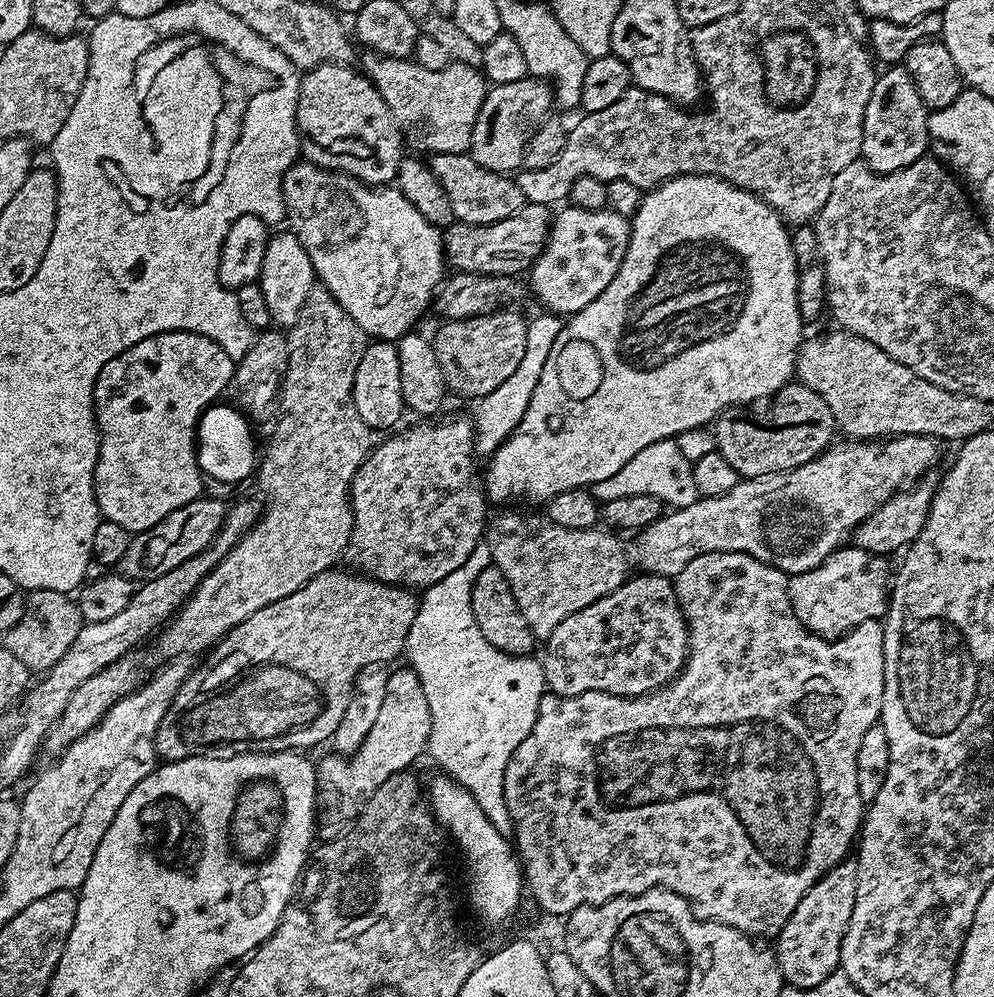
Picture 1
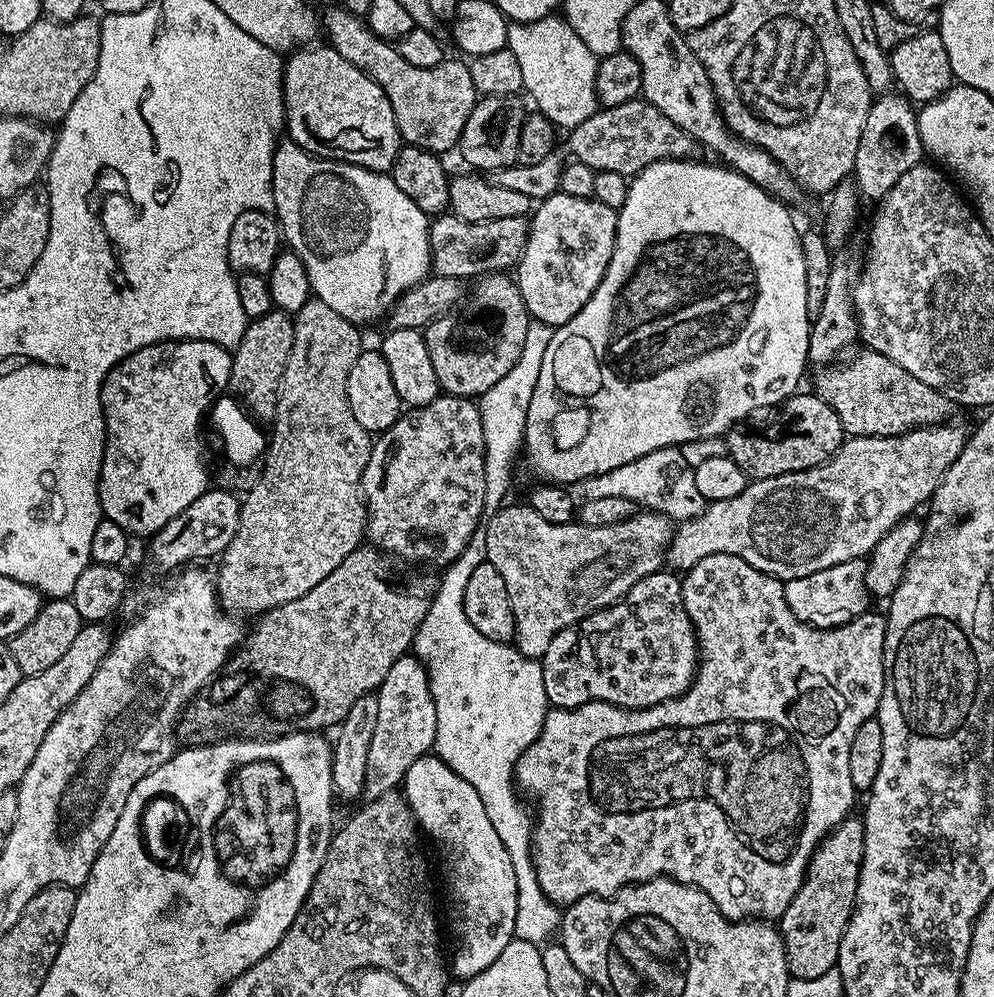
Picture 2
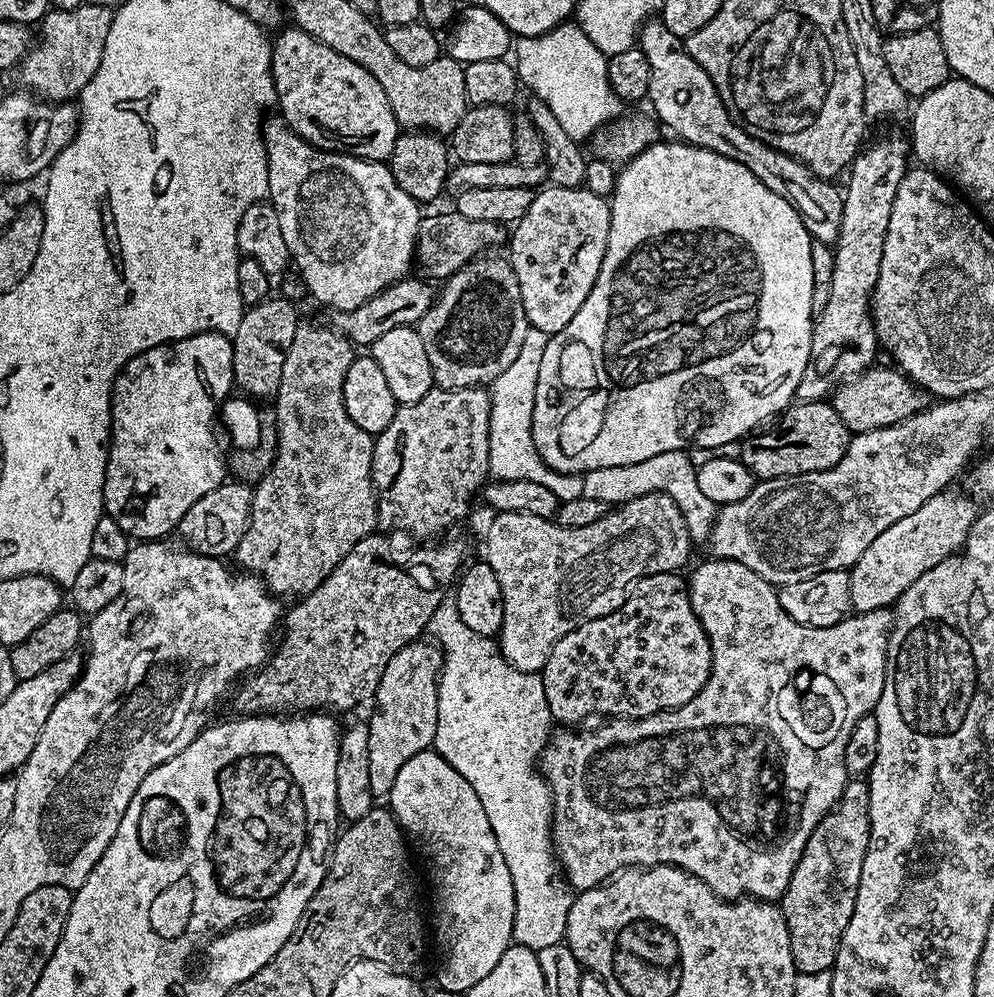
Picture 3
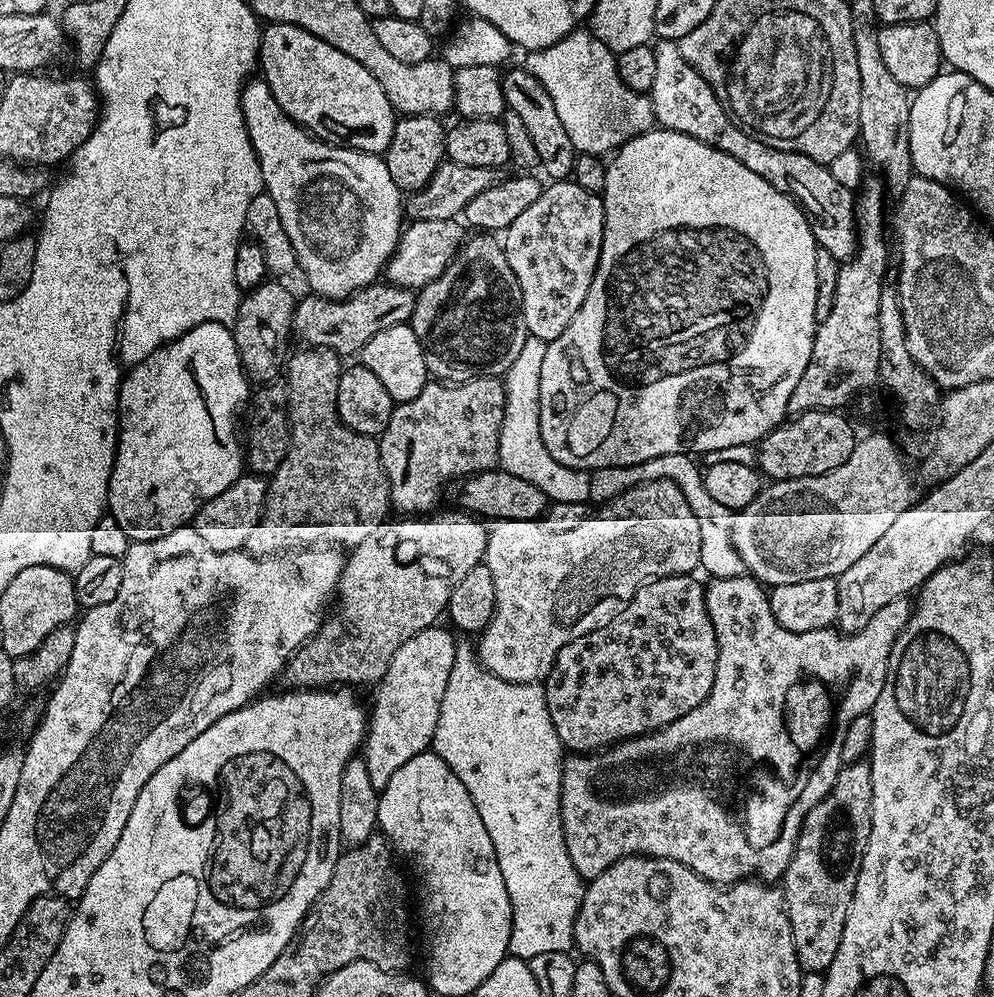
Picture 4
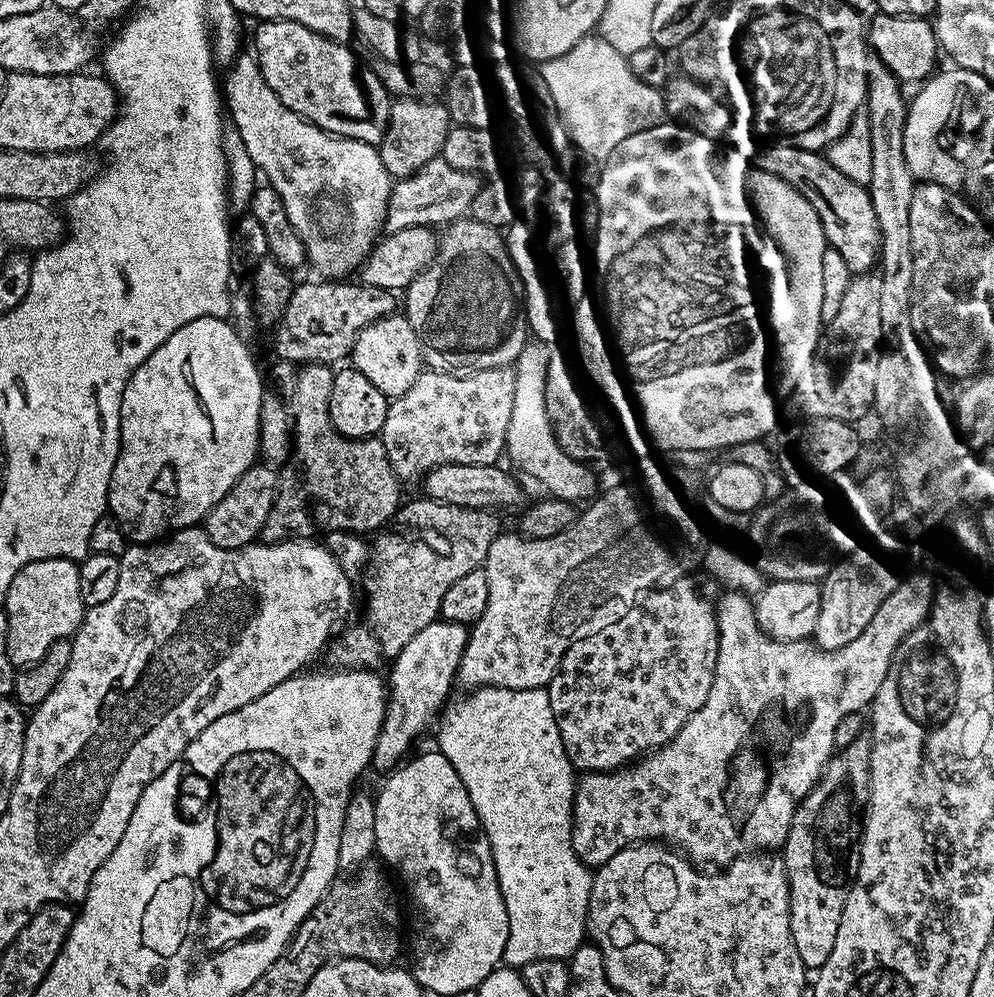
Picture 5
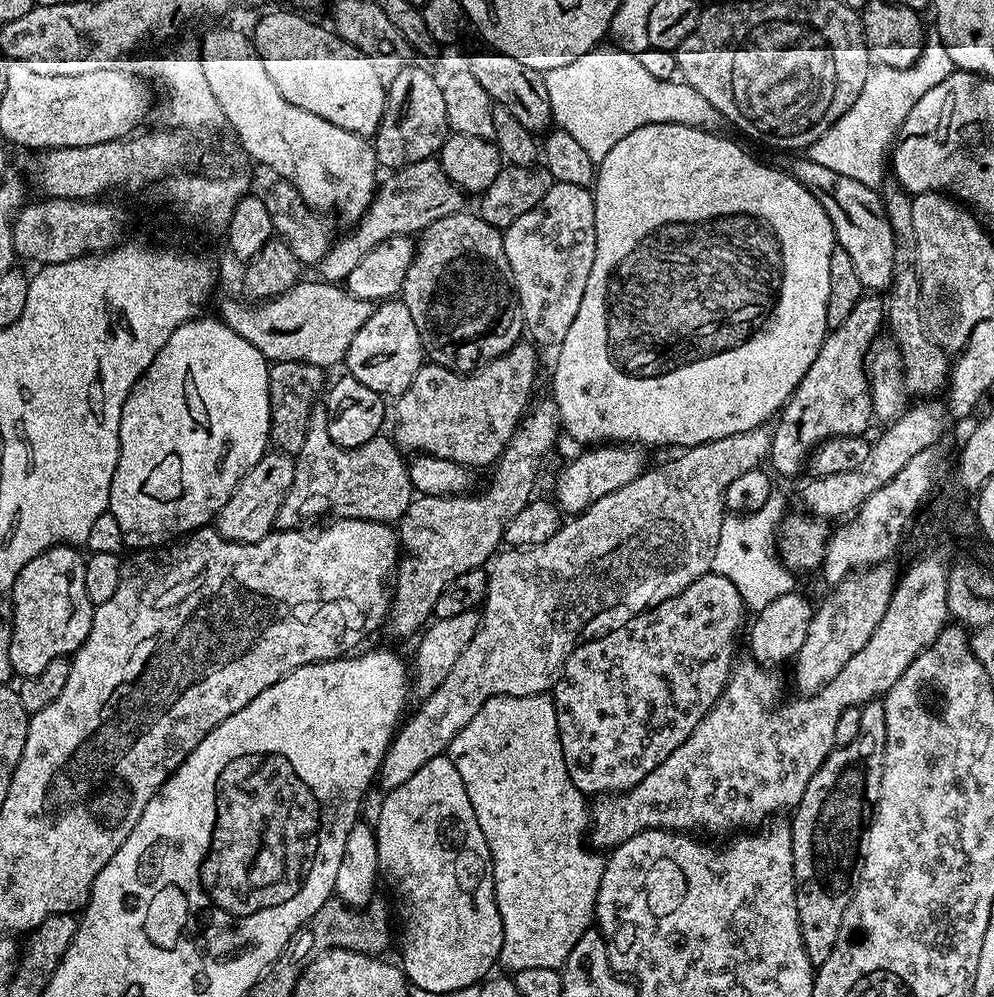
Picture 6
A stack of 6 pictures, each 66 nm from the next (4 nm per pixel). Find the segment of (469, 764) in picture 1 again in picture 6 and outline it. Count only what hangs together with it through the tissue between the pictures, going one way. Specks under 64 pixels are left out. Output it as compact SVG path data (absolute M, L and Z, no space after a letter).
M551 695L490 698L452 739L446 755L458 766L462 786L470 794L470 806L474 806L482 834L486 834L486 846L490 846L494 894L504 931L499 967L509 968L512 974L533 966L563 969L574 942L593 927L605 857L586 843L590 804L584 801L585 793L570 782Z

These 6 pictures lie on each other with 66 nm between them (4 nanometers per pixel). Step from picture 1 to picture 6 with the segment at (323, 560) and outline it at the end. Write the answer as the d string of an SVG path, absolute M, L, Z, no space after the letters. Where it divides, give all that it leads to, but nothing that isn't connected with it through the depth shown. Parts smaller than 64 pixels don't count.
M313 407L312 417L308 419L306 442L302 442L302 450L295 453L294 482L291 495L296 496L300 504L308 504L315 496L321 496L328 503L329 517L338 520L369 520L379 524L395 525L406 514L410 502L414 498L412 483L405 457L401 449L391 439L377 438L357 448L343 448L330 438L328 418L325 409Z

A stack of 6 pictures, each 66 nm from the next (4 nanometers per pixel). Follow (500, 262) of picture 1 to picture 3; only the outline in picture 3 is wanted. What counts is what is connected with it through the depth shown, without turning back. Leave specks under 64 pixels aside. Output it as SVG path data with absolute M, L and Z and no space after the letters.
M455 210L440 212L437 216L425 215L420 221L420 232L416 236L415 259L418 261L418 268L420 264L421 270L425 272L421 272L425 277L443 282L477 256L495 249L492 247L503 240L505 243L505 229L494 222L478 222Z

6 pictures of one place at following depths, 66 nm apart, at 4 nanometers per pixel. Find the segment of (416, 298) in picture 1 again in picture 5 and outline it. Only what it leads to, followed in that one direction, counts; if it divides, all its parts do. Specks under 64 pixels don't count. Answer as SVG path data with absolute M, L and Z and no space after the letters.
M237 55L234 63L236 65L229 70L228 77L222 80L222 99L231 124L236 127L246 146L246 154L250 154L263 179L265 176L268 179L265 181L276 191L278 198L282 198L286 218L290 226L294 226L296 236L302 238L307 263L313 264L324 275L321 277L332 282L351 277L348 275L351 272L353 275L371 254L388 218L394 181L386 166L382 166L379 147L361 140L347 140L344 136L332 136L294 114L294 110L287 108L278 94L266 86L255 55Z

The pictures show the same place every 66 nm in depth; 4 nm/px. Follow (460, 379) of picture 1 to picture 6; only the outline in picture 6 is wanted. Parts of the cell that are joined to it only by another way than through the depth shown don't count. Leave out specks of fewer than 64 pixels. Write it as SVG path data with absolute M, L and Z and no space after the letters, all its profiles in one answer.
M461 210L450 214L446 218L438 218L438 222L434 222L429 228L425 228L423 232L419 233L418 239L415 241L416 253L406 270L406 278L402 289L402 299L406 310L410 310L410 318L414 318L414 326L418 326L418 338L422 338L425 357L431 363L440 364L446 369L455 370L461 374L471 373L477 368L483 368L491 360L497 360L498 357L505 356L514 345L521 343L522 333L525 331L522 310L516 297L516 287L512 285L510 262L506 262L506 250L504 249L501 229L490 226L490 222L483 220L475 211L468 211Z

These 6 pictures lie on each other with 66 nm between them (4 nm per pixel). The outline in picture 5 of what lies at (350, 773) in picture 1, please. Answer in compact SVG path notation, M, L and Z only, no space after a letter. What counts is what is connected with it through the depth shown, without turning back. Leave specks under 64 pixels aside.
M437 618L434 622L430 622L430 626L426 630L418 630L418 634L414 634L414 638L410 638L410 642L406 642L404 651L396 655L394 661L396 673L387 673L386 676L388 705L384 711L385 719L382 722L382 730L378 734L380 743L372 755L371 767L373 769L377 768L378 771L384 772L383 774L391 773L413 751L413 749L411 750L412 743L427 730L428 723L432 719L432 723L437 719L438 713L445 707L444 699L452 690L452 682L454 684L457 681L460 659L466 650L468 634L469 629L461 626L458 622Z

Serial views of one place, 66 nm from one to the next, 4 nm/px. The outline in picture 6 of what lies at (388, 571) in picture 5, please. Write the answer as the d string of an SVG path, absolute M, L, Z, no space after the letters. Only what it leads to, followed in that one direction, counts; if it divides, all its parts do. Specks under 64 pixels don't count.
M544 398L535 404L536 401L527 409L512 440L491 469L492 481L481 492L476 490L462 496L417 495L410 502L404 517L398 521L398 543L406 554L399 557L394 573L394 587L390 592L390 625L394 635L415 637L433 619L438 594L442 594L442 590L446 590L446 586L454 582L458 574L484 568L501 547L507 524L533 499L532 487L536 484L540 463L555 446L556 435L562 432L556 403L550 398Z

